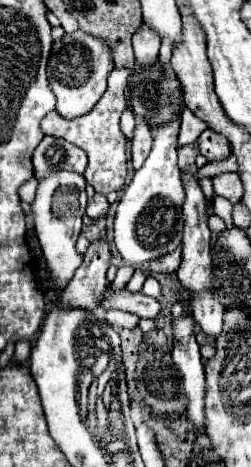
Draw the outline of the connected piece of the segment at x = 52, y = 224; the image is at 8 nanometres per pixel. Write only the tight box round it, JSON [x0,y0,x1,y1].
[32,171,86,297]

